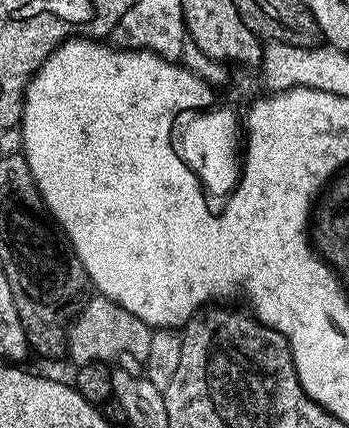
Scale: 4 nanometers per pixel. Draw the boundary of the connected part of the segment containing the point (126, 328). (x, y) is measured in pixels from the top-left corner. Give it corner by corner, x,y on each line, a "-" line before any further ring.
88,299
82,305
81,311
69,328
67,346
69,360
72,360
73,365
80,366
95,361
115,362
122,353
132,353
136,358
146,362
149,358
150,347
157,343
153,329
145,322
141,322
137,314
129,314
129,310
125,310
112,300
94,299

